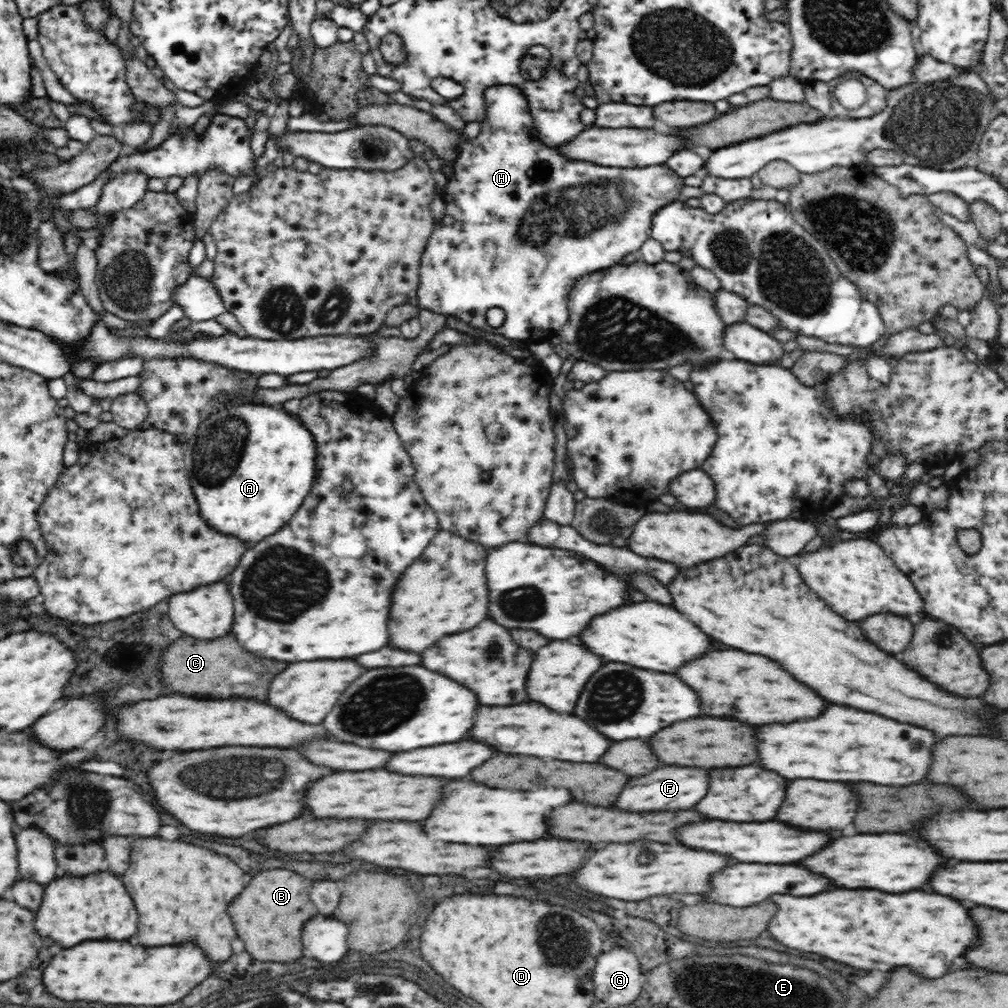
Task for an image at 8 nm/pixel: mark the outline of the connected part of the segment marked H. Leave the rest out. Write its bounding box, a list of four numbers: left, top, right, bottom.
[416,84,686,342]

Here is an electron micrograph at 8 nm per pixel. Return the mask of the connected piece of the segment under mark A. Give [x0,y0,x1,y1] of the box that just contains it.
[183,403,314,544]

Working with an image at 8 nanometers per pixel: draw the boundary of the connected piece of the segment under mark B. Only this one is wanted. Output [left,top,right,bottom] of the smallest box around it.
[230,868,318,960]

